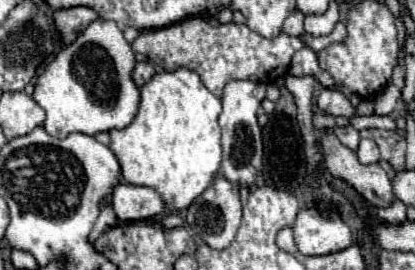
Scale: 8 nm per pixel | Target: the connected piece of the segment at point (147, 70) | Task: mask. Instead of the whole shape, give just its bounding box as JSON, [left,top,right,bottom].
[133,62,155,86]

